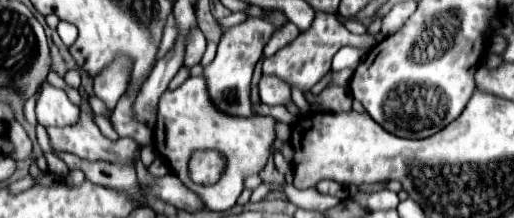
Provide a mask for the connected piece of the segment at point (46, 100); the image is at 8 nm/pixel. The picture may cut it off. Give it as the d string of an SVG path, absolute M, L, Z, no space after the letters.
M49 83L43 85L41 97L37 101L37 123L47 127L67 127L79 121L79 107L75 107L63 89Z

